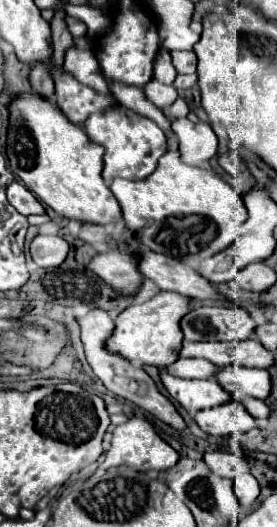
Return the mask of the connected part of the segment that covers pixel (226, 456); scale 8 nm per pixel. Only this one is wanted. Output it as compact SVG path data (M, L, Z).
M227 451L205 453L203 461L209 465L211 471L215 471L215 475L229 477L229 479L233 479L235 475L239 475L247 469L247 461L243 457L237 457L237 455L227 453Z

